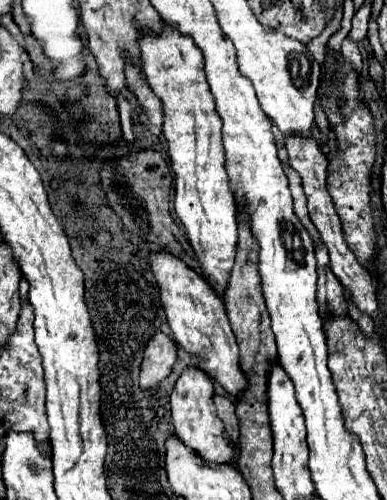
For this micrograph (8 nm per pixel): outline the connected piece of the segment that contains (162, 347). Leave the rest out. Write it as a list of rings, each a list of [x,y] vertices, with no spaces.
[[[159,331],[147,345],[145,353],[143,353],[143,363],[141,363],[141,377],[139,377],[139,385],[143,391],[159,385],[173,369],[177,361],[177,349],[175,349],[175,341]]]

